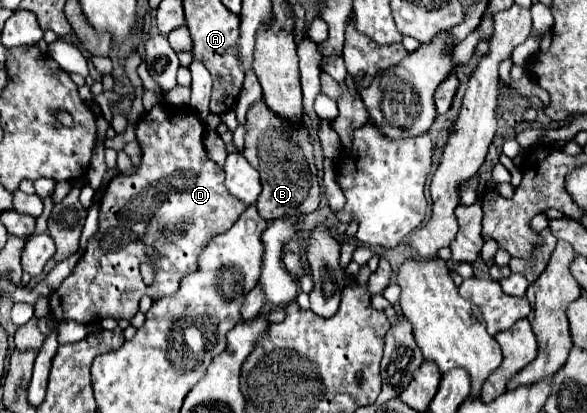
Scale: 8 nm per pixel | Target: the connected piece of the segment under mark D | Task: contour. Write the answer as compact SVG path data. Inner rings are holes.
M156 105L150 113L146 113L138 125L136 125L136 137L138 137L138 143L140 143L140 149L142 149L142 163L138 167L138 171L134 175L118 175L114 177L110 183L108 183L108 189L102 197L102 203L100 203L100 225L98 225L98 231L90 237L88 241L88 249L86 253L82 255L82 259L78 261L78 265L74 267L74 271L62 281L62 285L58 289L54 289L50 293L50 315L54 321L66 321L66 319L72 319L72 321L78 321L78 323L98 323L102 319L132 319L136 313L138 313L138 301L142 295L150 295L152 299L160 299L160 297L168 297L168 295L174 295L178 285L180 285L180 279L192 271L198 269L198 257L200 253L204 251L204 247L210 243L210 239L214 239L216 235L220 233L226 233L234 221L240 217L240 213L246 209L246 205L238 199L234 199L228 189L224 187L224 171L212 163L208 157L206 157L206 151L204 151L204 143L202 143L202 137L204 137L204 123L200 121L198 115L194 115L192 109L188 107L172 107L172 105ZM146 245L152 245L158 249L160 253L160 261L158 261L158 279L154 281L154 285L144 285L142 277L140 277L140 269L138 265L144 261L144 247Z

